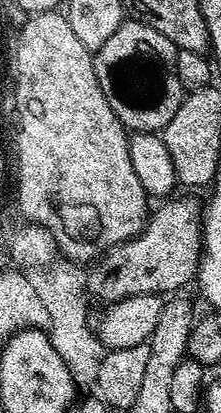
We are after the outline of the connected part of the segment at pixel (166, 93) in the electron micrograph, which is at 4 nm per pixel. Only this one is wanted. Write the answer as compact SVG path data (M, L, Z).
M124 20L117 32L113 32L113 36L109 36L109 40L105 40L105 44L101 44L101 48L94 51L97 84L101 84L101 92L105 92L109 108L113 108L113 112L123 121L128 131L161 132L167 127L169 120L177 116L177 108L181 108L185 91L181 80L177 80L176 53L174 44L165 40L161 32L149 28L149 24L134 20Z

